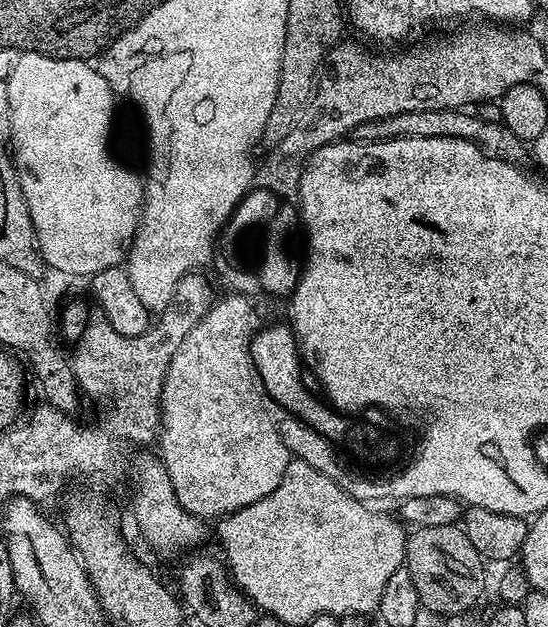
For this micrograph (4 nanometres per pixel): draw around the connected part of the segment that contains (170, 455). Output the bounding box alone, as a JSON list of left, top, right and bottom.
[159,294,290,517]

